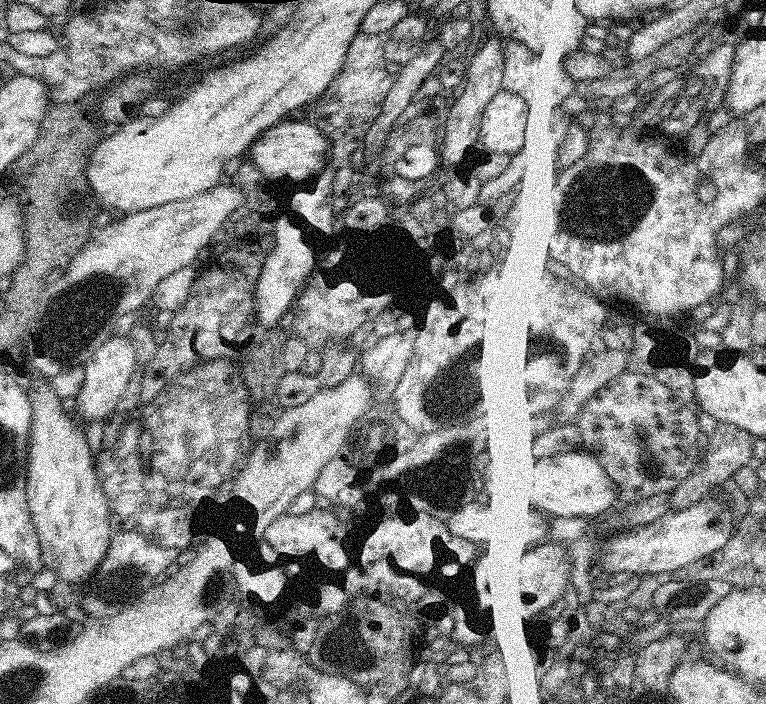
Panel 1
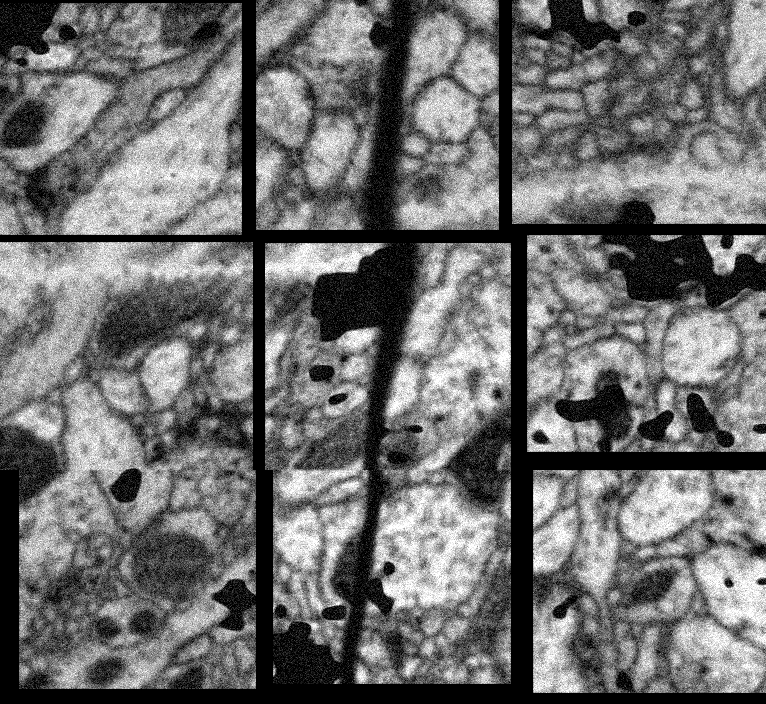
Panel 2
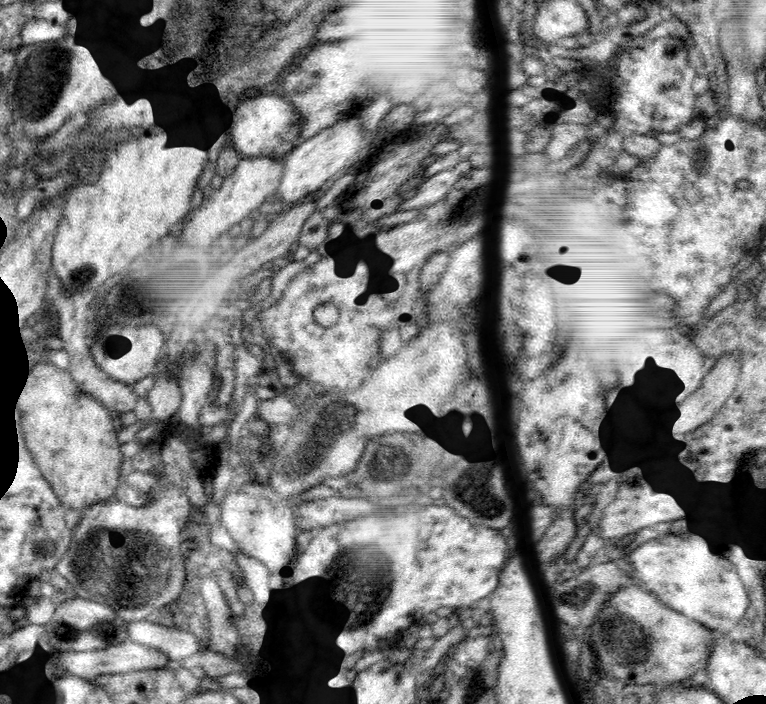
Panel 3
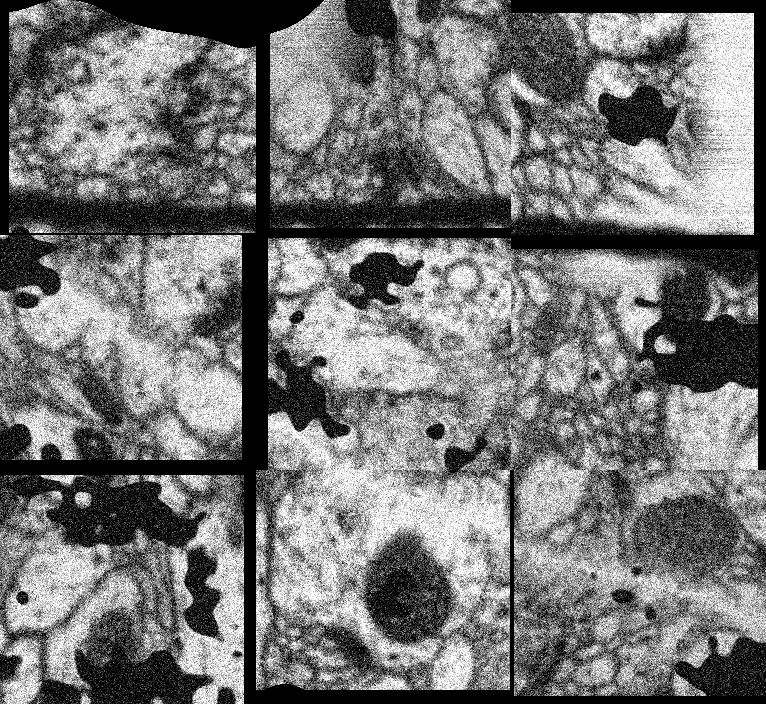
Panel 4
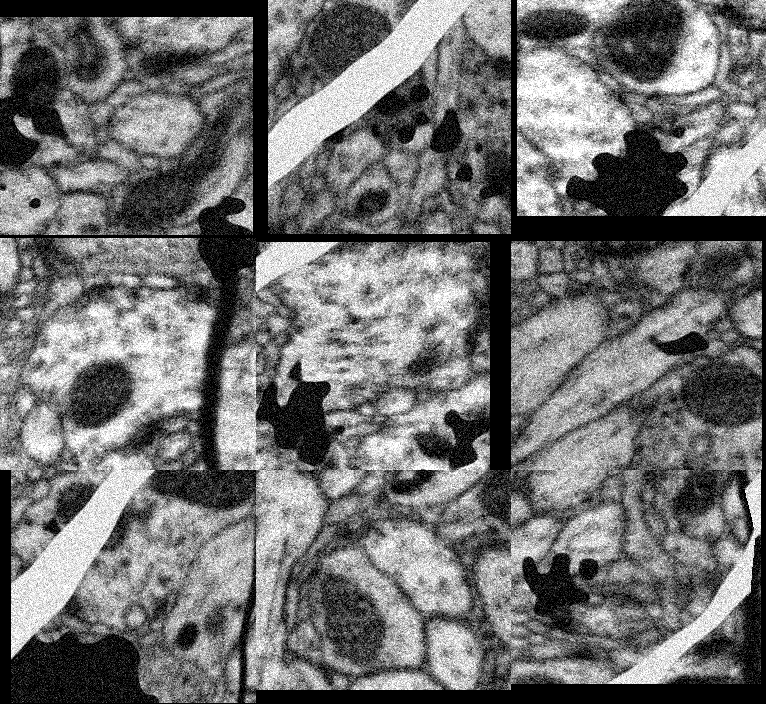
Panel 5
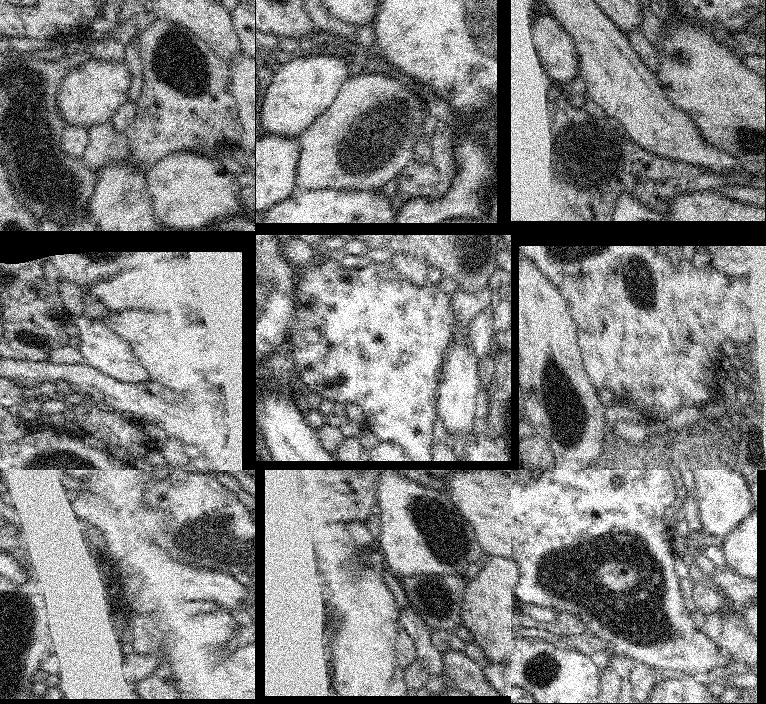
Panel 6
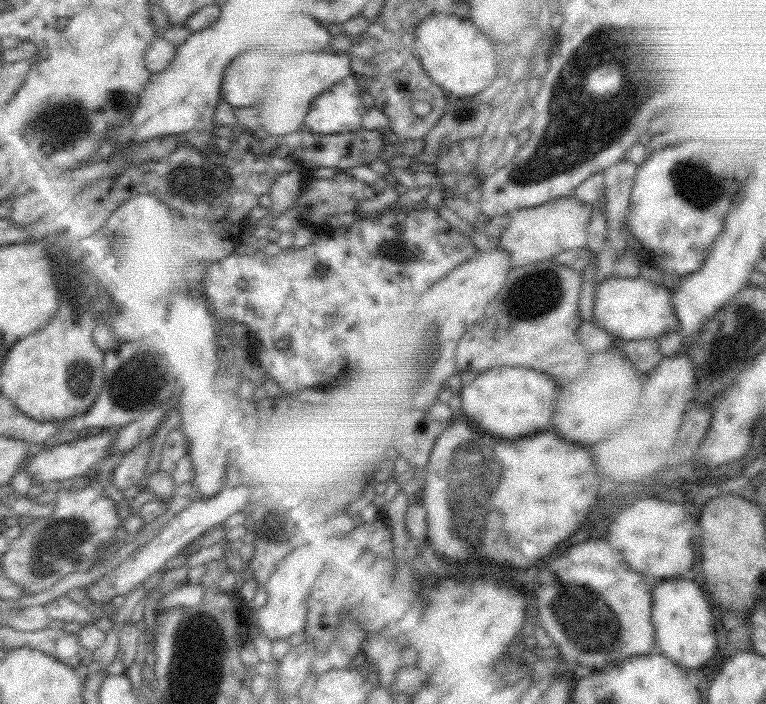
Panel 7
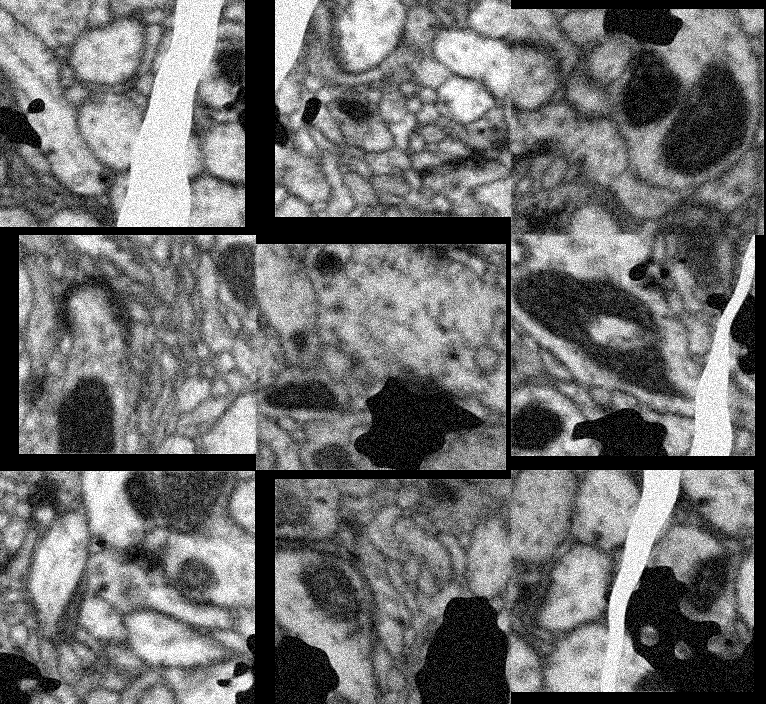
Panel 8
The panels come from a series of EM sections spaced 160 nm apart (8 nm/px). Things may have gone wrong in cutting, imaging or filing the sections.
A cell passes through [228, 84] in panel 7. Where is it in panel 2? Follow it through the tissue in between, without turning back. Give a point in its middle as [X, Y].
[278, 105]

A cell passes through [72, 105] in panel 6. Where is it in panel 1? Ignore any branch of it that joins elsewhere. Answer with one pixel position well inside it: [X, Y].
[732, 387]

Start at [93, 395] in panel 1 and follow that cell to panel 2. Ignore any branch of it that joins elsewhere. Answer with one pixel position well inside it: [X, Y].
[164, 369]

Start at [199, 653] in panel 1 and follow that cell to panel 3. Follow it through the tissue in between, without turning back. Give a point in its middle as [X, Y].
[210, 702]

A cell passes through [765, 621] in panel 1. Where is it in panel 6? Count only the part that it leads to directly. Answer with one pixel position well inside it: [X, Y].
[303, 88]

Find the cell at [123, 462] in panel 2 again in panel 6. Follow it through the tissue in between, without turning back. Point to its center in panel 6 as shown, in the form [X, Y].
[510, 608]

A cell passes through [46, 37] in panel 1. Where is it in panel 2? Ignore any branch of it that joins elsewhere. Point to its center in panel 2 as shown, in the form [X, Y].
[58, 57]

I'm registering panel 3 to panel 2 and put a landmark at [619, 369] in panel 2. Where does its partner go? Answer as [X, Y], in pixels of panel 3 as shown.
[580, 410]

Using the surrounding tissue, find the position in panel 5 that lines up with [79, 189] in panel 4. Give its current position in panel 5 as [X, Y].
[406, 393]

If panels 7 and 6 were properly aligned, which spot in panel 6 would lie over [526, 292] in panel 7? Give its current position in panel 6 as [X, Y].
[194, 66]

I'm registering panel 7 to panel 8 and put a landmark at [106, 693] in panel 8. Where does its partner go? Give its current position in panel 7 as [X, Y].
[151, 475]

